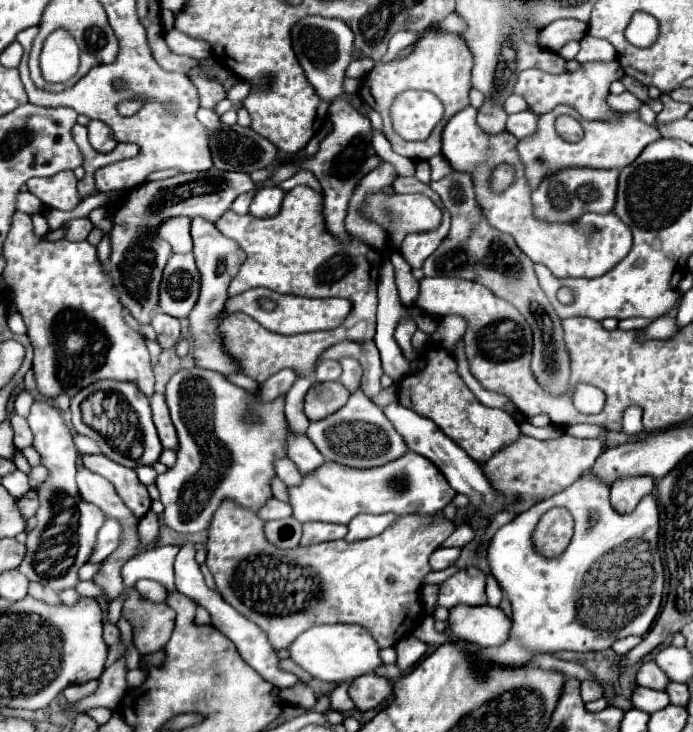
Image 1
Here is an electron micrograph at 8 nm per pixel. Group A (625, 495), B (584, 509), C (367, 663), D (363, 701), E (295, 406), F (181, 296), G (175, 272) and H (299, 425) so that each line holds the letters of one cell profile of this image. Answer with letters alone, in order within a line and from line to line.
A
B
C
D
E H
F G

